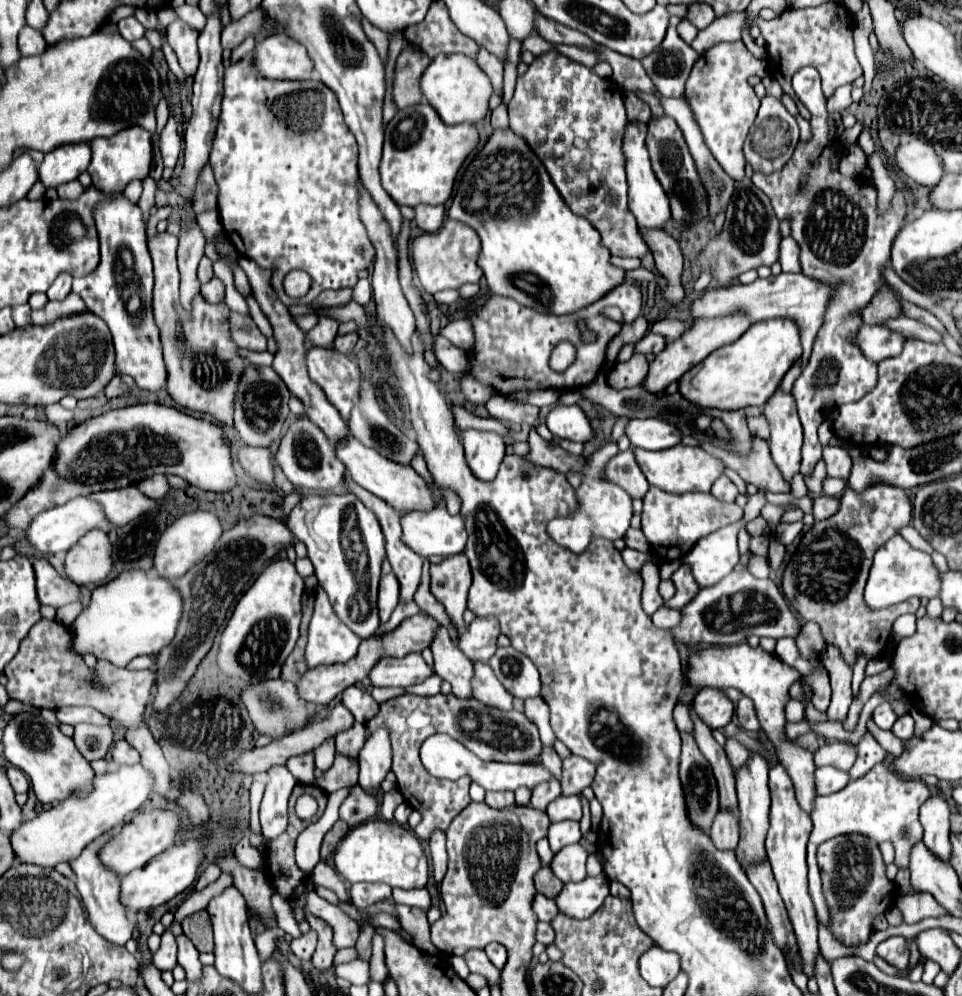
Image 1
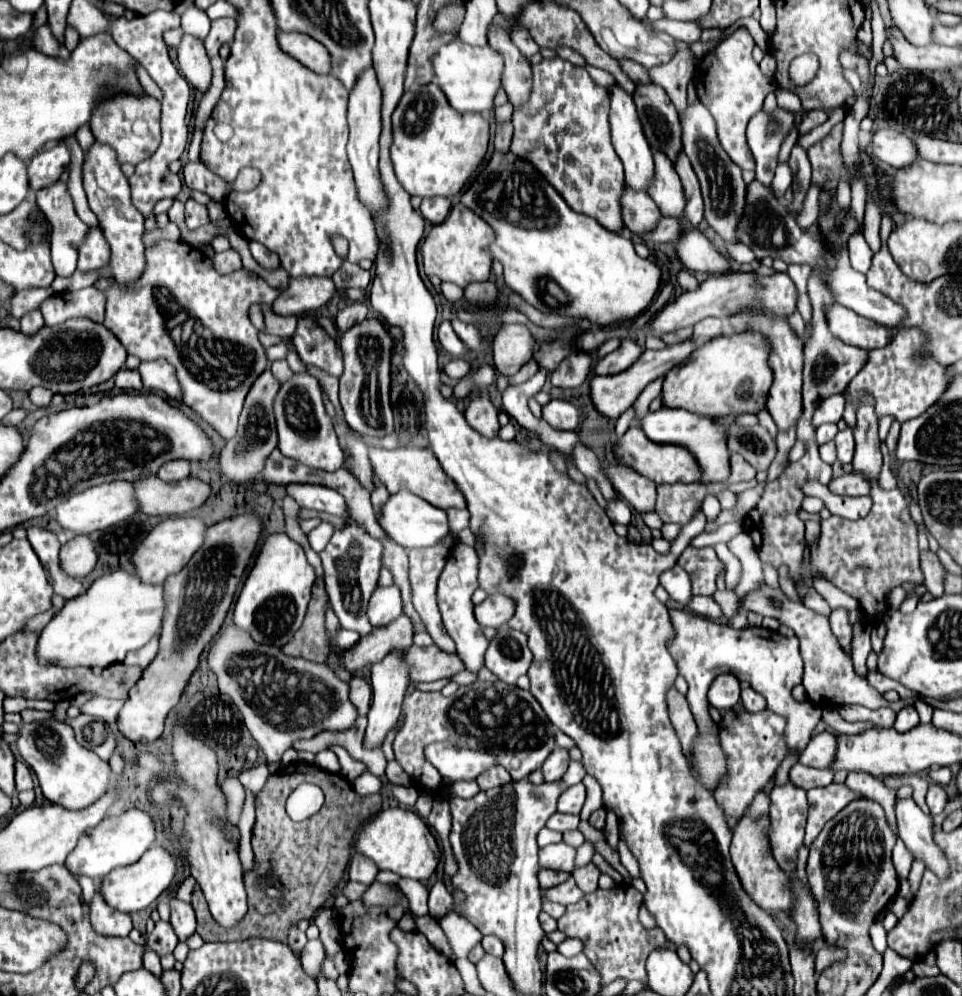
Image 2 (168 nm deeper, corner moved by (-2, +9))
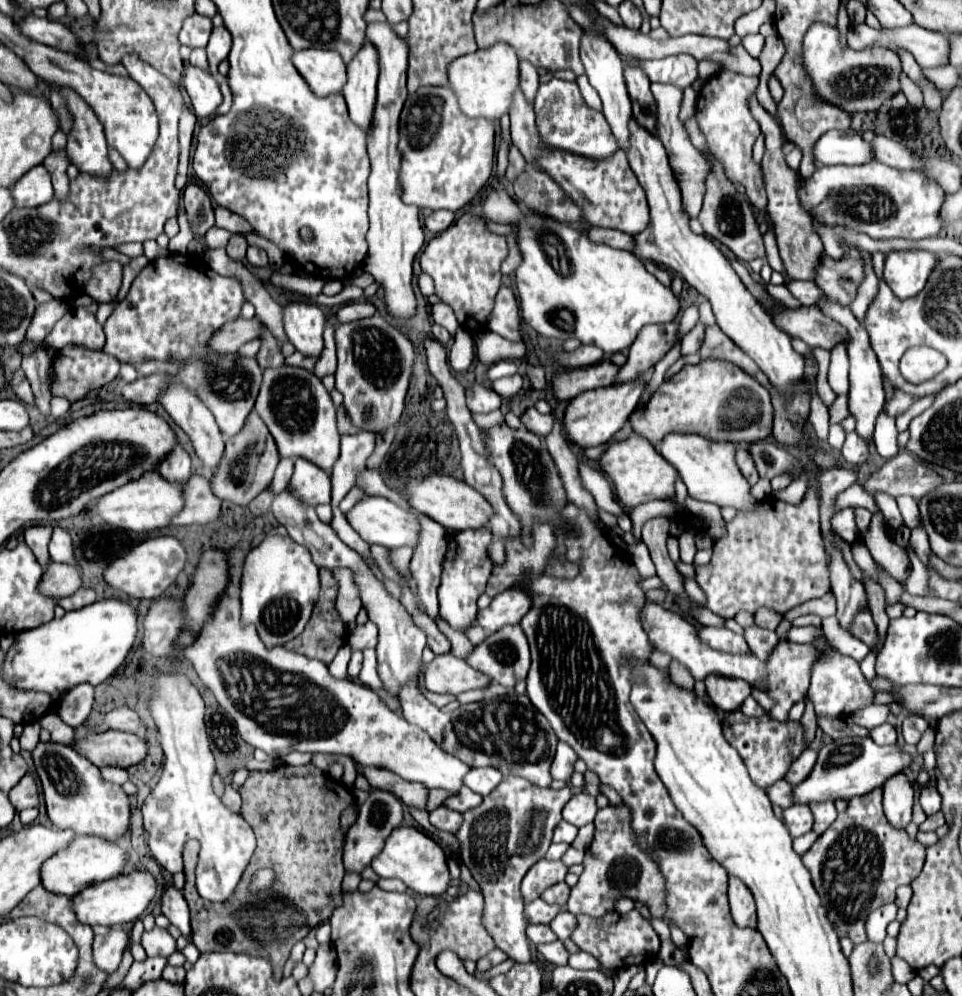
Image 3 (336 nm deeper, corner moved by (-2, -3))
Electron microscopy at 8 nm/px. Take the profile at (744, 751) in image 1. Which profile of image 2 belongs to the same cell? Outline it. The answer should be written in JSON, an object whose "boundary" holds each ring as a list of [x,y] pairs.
{"boundary":[[[730,710],[724,714],[720,722],[720,744],[726,756],[728,772],[724,774],[720,786],[714,790],[714,798],[728,818],[738,820],[744,814],[756,792],[766,786],[766,782],[774,776],[776,768],[784,760],[786,756],[786,744],[782,740],[784,724],[786,724],[784,718],[770,710],[762,710],[758,714]]]}

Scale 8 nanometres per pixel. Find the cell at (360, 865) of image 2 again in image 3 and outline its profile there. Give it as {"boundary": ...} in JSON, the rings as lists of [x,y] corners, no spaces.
{"boundary":[[[372,790],[368,800],[362,804],[356,822],[350,826],[350,830],[346,834],[346,844],[344,844],[346,870],[362,872],[374,860],[374,856],[378,856],[382,852],[384,840],[390,836],[390,832],[394,828],[400,826],[400,822],[402,822],[402,802],[386,790]]]}

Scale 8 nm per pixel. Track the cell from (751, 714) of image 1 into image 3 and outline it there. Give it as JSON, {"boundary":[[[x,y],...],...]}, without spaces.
{"boundary":[[[710,674],[710,678],[704,680],[706,694],[710,702],[724,712],[736,710],[740,704],[740,710],[746,716],[762,716],[764,708],[750,696],[752,688],[748,682],[742,682],[738,678],[722,678],[718,674]]]}

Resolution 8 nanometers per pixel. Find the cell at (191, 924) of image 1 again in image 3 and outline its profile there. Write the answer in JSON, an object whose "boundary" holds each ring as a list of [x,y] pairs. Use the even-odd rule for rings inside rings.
{"boundary":[[[280,764],[266,772],[254,770],[240,788],[240,796],[240,816],[252,826],[258,848],[230,902],[216,904],[200,898],[194,884],[194,852],[184,852],[186,884],[182,892],[190,906],[192,942],[200,952],[242,952],[266,958],[274,966],[274,976],[282,978],[282,968],[292,946],[314,926],[330,918],[334,902],[328,894],[344,878],[340,814],[354,804],[354,796],[348,786],[342,786],[342,782],[332,780],[310,764]],[[262,868],[270,868],[276,874],[268,898],[256,898],[250,892],[252,876]]]}

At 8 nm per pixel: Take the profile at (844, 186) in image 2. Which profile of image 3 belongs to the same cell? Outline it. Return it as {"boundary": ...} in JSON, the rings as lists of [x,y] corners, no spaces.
{"boundary":[[[790,280],[786,282],[786,288],[790,290],[790,294],[794,298],[798,298],[804,306],[812,306],[814,302],[818,302],[824,292],[814,284],[814,282],[802,282],[802,280]]]}

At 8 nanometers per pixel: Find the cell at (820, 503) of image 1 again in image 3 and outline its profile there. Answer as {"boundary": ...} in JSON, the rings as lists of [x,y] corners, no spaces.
{"boundary":[[[902,450],[894,458],[886,460],[882,468],[864,482],[864,490],[870,494],[880,490],[890,496],[908,494],[914,500],[920,500],[942,482],[942,476],[936,474],[926,462]]]}

